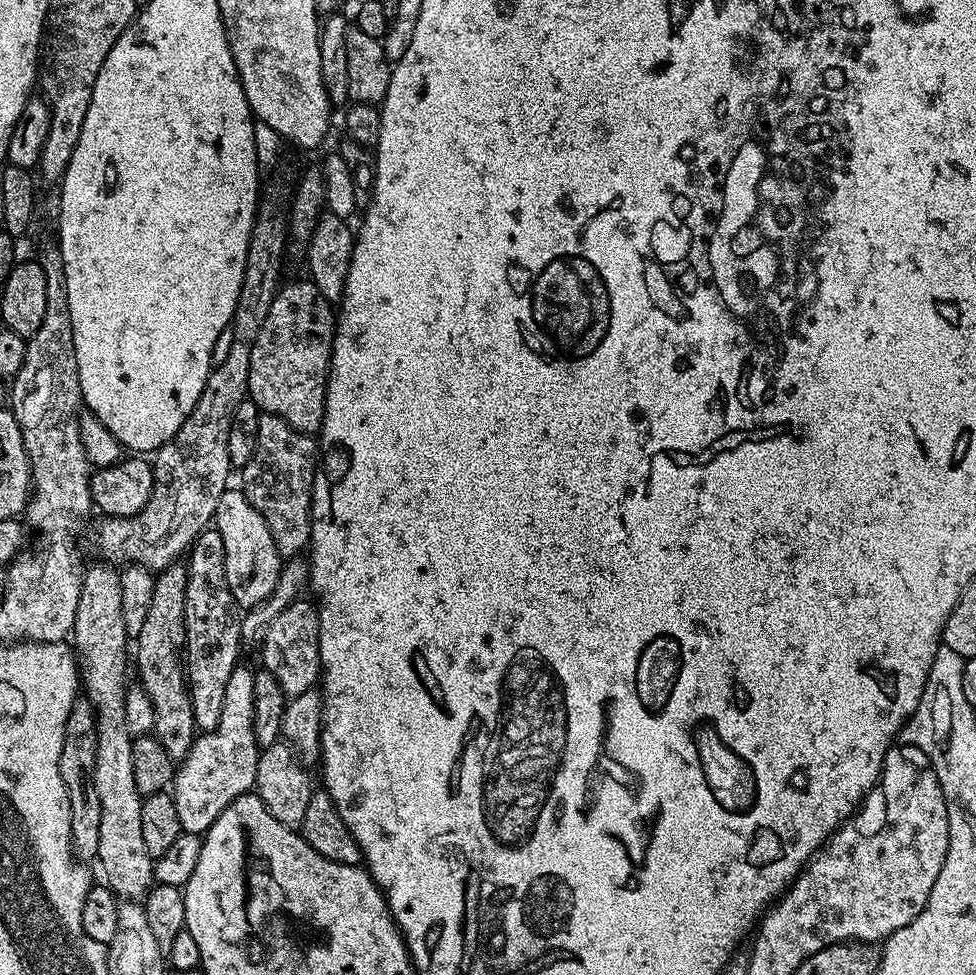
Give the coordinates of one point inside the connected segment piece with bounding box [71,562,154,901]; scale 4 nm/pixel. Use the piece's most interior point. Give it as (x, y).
(102, 646)

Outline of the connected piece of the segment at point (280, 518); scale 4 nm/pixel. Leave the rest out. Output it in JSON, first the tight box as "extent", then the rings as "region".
{"extent":[239,415,318,558],"region":[[[261,415],[258,422],[258,446],[254,446],[254,458],[246,462],[239,473],[242,491],[250,506],[266,518],[266,526],[270,526],[270,538],[274,538],[274,546],[281,558],[296,558],[300,552],[309,547],[312,539],[312,487],[316,477],[318,463],[318,444],[309,433],[299,432],[286,423],[282,418]]]}

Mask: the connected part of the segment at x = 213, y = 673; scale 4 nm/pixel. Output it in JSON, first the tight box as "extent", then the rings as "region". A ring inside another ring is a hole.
{"extent":[184,530,242,733],"region":[[[205,530],[197,536],[186,558],[188,581],[184,603],[184,638],[186,641],[186,679],[192,698],[194,722],[201,733],[213,732],[222,718],[226,682],[237,668],[242,653],[240,617],[242,609],[234,602],[226,586],[226,566],[222,534]]]}

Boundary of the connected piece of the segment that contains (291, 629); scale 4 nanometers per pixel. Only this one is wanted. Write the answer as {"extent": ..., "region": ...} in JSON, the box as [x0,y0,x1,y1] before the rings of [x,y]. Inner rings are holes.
{"extent":[258,598,322,697],"region":[[[308,598],[290,602],[290,606],[286,606],[286,610],[282,610],[282,614],[274,618],[274,622],[270,622],[270,630],[266,630],[266,638],[258,655],[264,659],[263,671],[278,678],[278,686],[282,686],[285,697],[306,694],[306,690],[317,687],[322,676],[318,650],[319,633],[320,612]]]}

